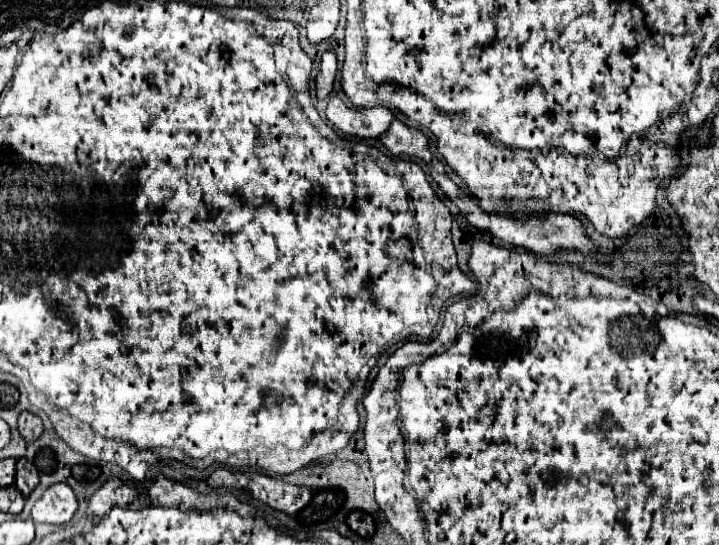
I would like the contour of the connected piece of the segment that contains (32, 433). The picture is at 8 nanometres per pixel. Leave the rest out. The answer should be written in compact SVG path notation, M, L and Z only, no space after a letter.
M22 412L18 418L18 432L26 442L34 442L42 434L42 420L30 412Z

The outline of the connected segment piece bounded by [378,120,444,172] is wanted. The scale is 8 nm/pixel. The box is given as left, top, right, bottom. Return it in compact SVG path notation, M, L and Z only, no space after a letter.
M394 120L390 128L378 138L394 156L408 156L408 158L422 158L430 162L438 172L444 172L444 166L438 160L432 160L432 152L428 150L428 136L416 128Z

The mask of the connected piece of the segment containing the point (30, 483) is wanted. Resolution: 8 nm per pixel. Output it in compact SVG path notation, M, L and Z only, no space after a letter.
M20 458L16 464L16 480L14 480L14 484L20 488L20 492L24 496L28 496L36 488L38 482L40 482L40 476L38 476L36 466L30 464L26 458Z

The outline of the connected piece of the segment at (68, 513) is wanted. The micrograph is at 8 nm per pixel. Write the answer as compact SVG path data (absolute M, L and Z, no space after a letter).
M68 484L50 486L32 508L34 522L64 524L70 522L78 508L78 500Z

